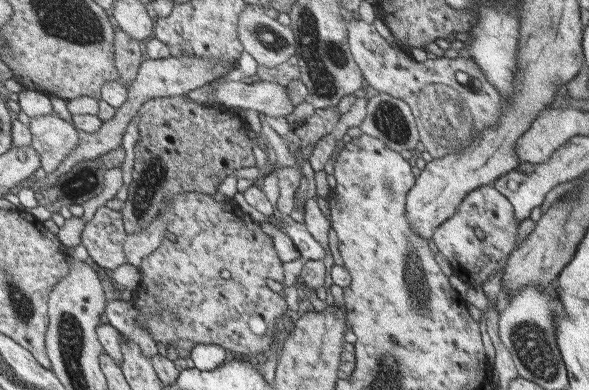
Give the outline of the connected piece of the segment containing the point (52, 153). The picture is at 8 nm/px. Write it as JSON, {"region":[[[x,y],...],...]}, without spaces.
{"region":[[[51,113],[30,118],[31,145],[41,156],[41,168],[48,175],[79,146],[79,129]]]}

